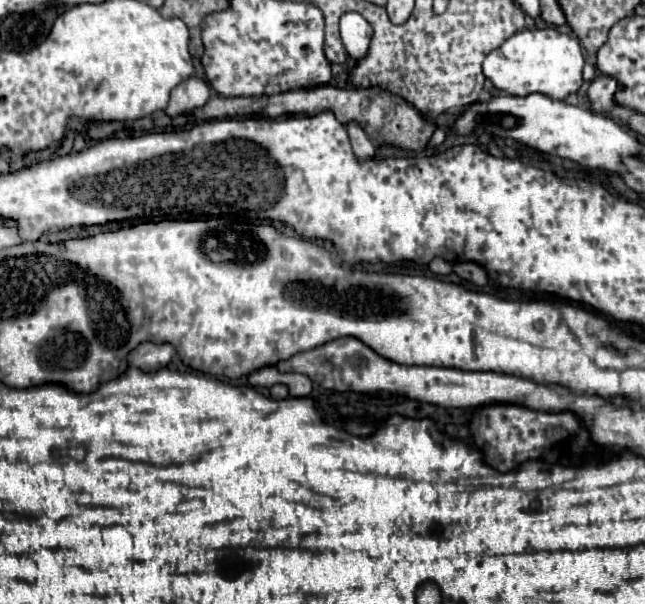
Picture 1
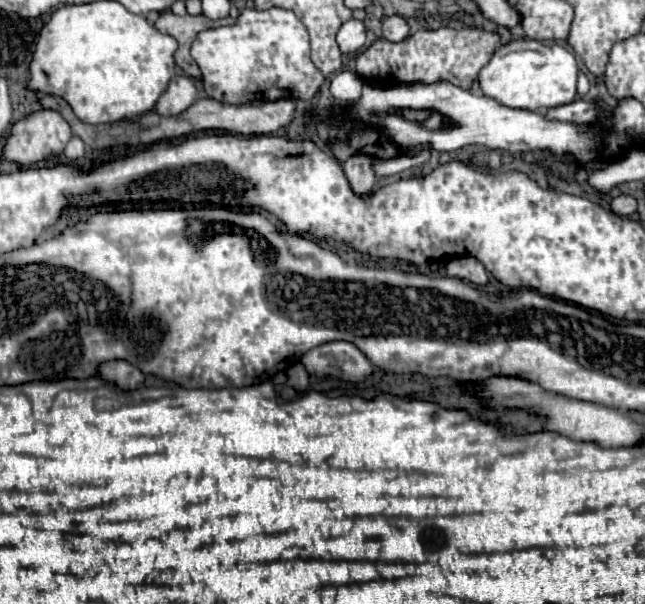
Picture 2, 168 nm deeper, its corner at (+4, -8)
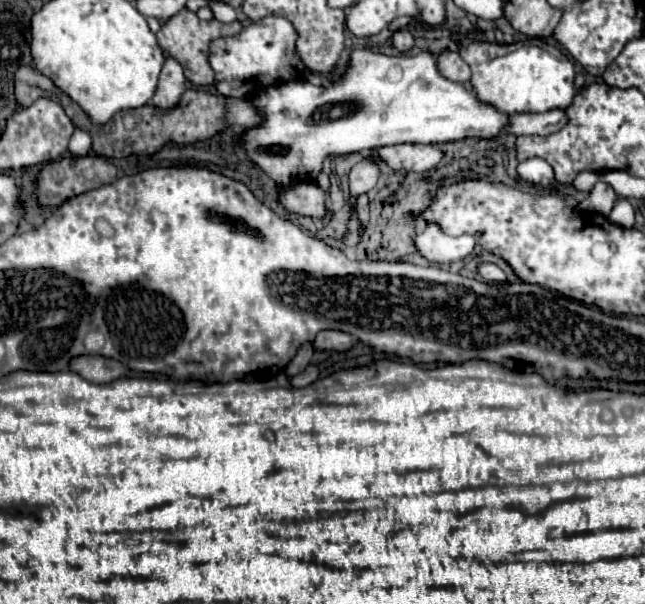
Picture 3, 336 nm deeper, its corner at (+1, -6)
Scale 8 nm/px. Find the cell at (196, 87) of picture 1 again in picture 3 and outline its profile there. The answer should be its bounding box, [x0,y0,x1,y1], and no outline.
[151,59,187,109]

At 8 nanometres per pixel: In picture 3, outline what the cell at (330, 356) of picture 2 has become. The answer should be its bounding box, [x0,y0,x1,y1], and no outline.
[313,331,353,351]

